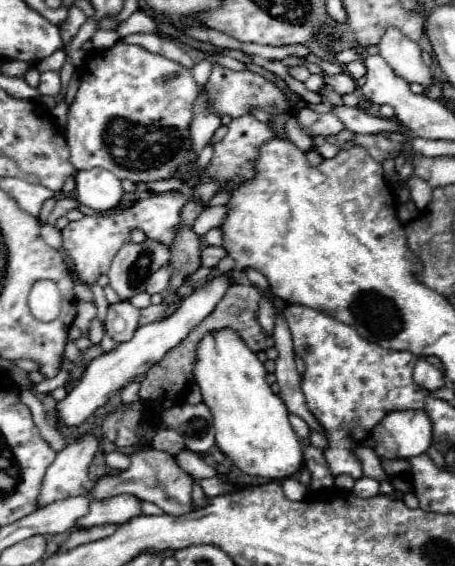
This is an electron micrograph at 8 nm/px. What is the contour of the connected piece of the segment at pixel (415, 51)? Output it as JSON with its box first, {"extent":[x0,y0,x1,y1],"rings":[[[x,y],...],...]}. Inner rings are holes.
{"extent":[379,29,435,87],"rings":[[[387,29],[383,43],[379,45],[379,55],[391,65],[397,77],[419,83],[423,87],[433,85],[435,75],[421,59],[421,47],[415,41],[409,41],[399,29]]]}

